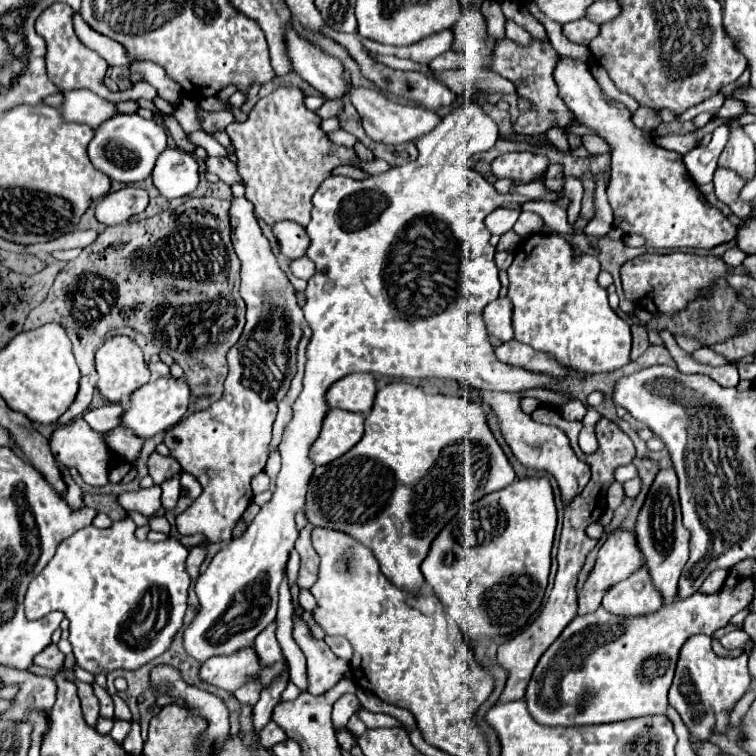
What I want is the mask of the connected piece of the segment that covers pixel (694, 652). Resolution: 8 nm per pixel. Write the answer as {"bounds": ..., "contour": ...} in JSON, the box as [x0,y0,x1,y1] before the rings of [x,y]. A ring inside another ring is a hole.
{"bounds":[670,635,750,743],"contour":[[[696,635],[684,643],[674,683],[670,687],[670,705],[682,717],[694,743],[706,743],[714,731],[724,735],[728,733],[730,713],[750,685],[746,653],[737,657],[718,657],[714,655],[710,641],[712,639],[708,635]]]}

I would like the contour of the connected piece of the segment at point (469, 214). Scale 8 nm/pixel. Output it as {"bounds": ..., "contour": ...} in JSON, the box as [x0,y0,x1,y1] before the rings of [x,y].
{"bounds":[184,93,558,663],"contour":[[[472,93],[466,95],[450,115],[444,115],[432,131],[414,141],[419,152],[416,161],[392,167],[390,171],[372,175],[364,181],[330,175],[314,193],[312,221],[306,227],[312,241],[306,255],[316,263],[316,275],[308,281],[308,303],[304,305],[304,317],[314,333],[306,349],[308,363],[304,389],[294,401],[292,419],[282,433],[282,469],[276,475],[272,499],[262,505],[260,513],[240,539],[232,539],[212,557],[208,569],[196,581],[200,611],[184,631],[184,649],[200,663],[214,655],[230,655],[240,647],[248,647],[254,643],[256,635],[276,619],[278,587],[284,579],[290,551],[298,539],[294,517],[304,507],[308,483],[316,469],[308,451],[322,429],[326,413],[330,411],[326,391],[332,383],[348,373],[371,372],[398,377],[398,381],[420,387],[428,395],[442,395],[435,393],[434,388],[428,388],[432,382],[430,378],[452,379],[474,389],[512,393],[558,383],[556,379],[500,363],[482,319],[484,307],[500,293],[494,247],[488,243],[490,231],[486,229],[484,219],[502,203],[521,206],[530,200],[517,194],[498,193],[480,173],[466,167],[473,154],[489,150],[496,139],[498,127],[482,109],[482,93]]]}

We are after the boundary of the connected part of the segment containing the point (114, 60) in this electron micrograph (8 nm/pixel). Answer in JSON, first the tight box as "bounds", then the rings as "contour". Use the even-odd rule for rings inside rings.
{"bounds":[74,13,134,67],"contour":[[[74,13],[74,23],[76,23],[76,35],[80,37],[80,41],[82,41],[86,47],[94,49],[100,57],[104,57],[104,59],[108,61],[108,65],[112,65],[112,67],[114,67],[114,65],[130,67],[130,65],[134,63],[134,59],[128,57],[126,49],[124,49],[118,41],[114,41],[114,39],[110,39],[110,37],[106,37],[106,35],[100,35],[100,33],[96,33],[94,29],[90,29],[90,27],[82,21],[82,17],[76,15],[76,13]]]}

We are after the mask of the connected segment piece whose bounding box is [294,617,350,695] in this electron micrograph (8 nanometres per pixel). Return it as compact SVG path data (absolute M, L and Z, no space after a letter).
M300 617L294 621L294 639L308 661L308 691L312 695L324 695L346 675L350 665L344 659L336 657L324 641L316 641Z

